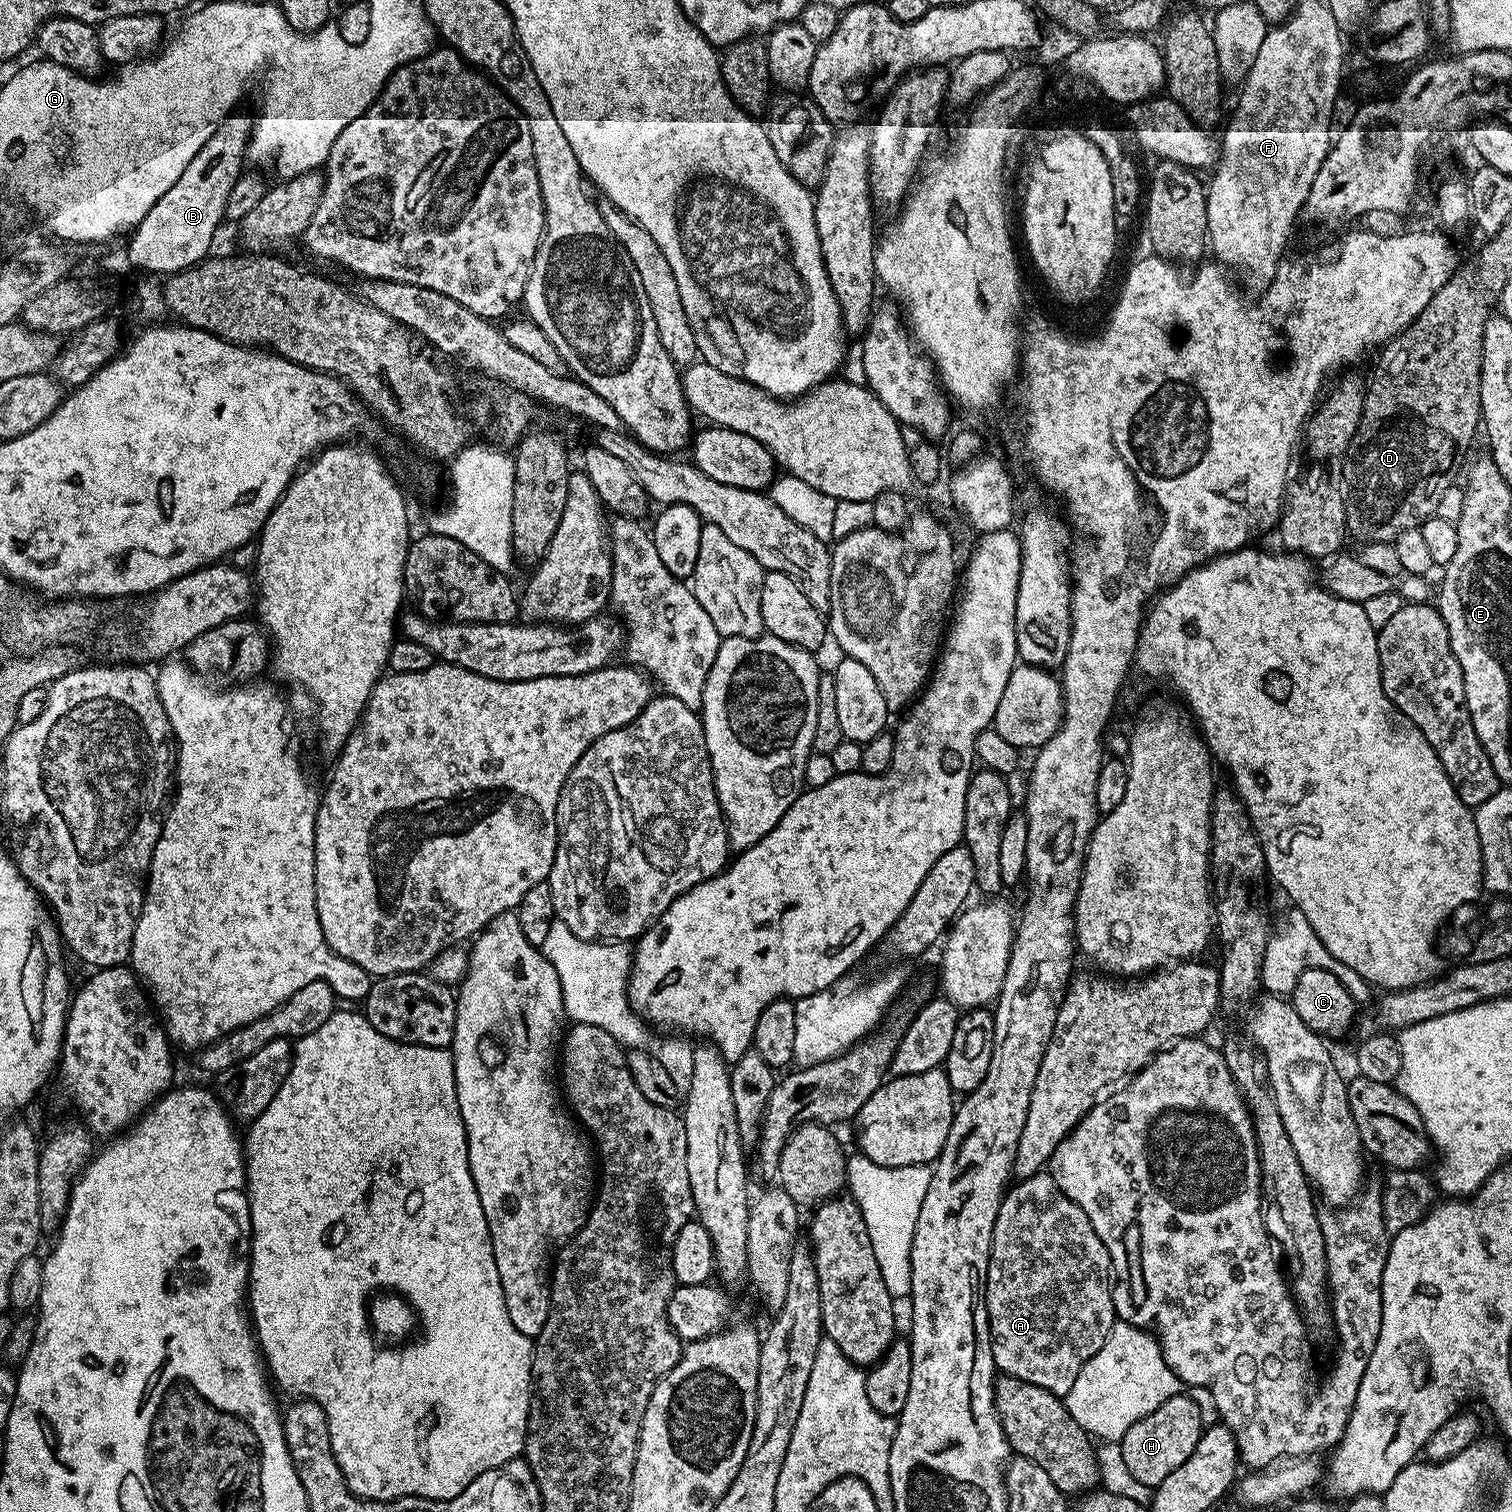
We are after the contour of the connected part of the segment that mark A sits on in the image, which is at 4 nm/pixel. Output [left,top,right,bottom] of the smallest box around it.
[986,1174,1117,1397]

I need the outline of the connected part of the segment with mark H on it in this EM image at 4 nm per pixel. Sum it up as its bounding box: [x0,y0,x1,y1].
[1118,1394,1206,1490]

